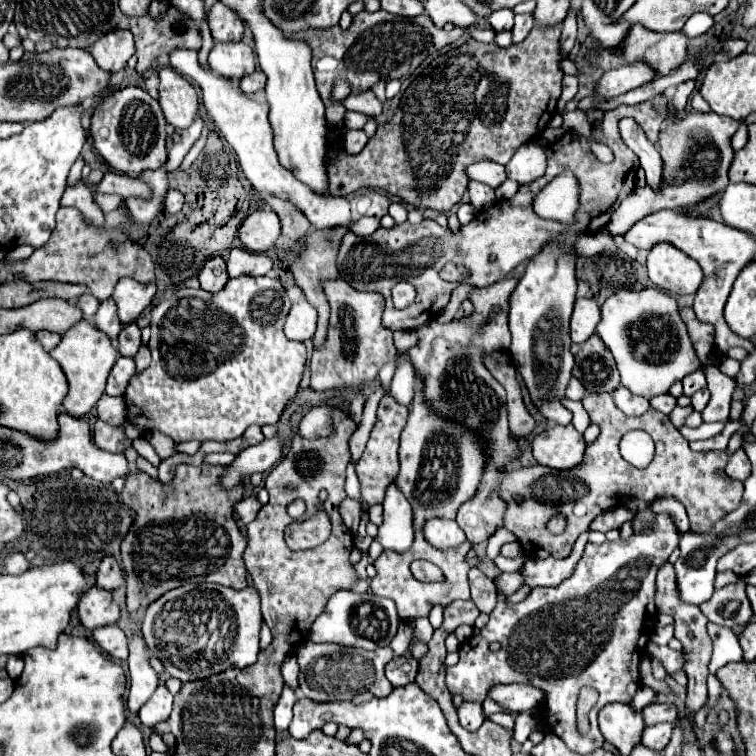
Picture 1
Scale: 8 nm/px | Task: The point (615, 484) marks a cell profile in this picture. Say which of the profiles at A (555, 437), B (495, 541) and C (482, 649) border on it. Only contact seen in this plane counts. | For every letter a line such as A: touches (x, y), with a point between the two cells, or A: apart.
A: touches (567, 468)
B: touches (511, 531)
C: touches (645, 521)

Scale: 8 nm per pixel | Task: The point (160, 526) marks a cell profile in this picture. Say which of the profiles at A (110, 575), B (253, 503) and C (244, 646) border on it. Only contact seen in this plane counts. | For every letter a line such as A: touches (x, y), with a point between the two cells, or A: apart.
A: touches (124, 574)
B: touches (234, 507)
C: touches (195, 583)

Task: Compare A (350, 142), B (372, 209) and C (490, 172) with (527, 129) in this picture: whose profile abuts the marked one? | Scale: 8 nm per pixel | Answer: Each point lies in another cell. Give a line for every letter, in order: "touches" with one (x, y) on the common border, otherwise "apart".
A: touches (357, 152)
B: touches (369, 188)
C: touches (480, 161)

